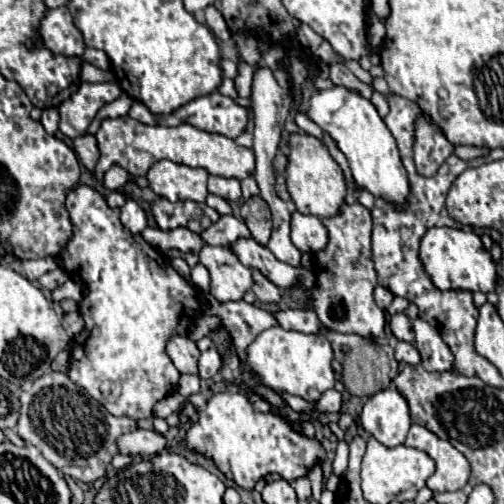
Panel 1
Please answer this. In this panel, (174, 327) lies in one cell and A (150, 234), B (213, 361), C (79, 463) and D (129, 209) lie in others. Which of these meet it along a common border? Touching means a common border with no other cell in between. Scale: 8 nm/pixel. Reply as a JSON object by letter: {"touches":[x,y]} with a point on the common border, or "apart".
{"A":{"touches":[151,244]},"B":"apart","C":{"touches":[98,401]},"D":{"touches":[124,225]}}

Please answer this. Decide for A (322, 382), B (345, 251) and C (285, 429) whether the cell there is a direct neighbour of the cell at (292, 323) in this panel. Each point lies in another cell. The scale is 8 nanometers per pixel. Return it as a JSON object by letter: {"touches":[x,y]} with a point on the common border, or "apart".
{"A":{"touches":[298,330]},"B":{"touches":[318,317]},"C":"apart"}

